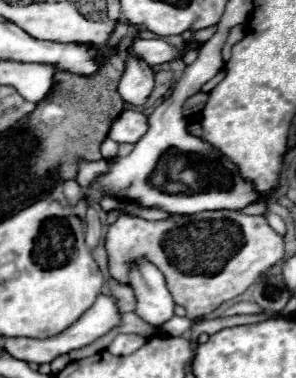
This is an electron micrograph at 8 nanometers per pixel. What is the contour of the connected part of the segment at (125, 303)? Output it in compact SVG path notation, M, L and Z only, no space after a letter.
M108 279L108 285L110 285L110 295L116 299L116 305L120 309L120 313L126 313L126 311L134 311L136 307L136 299L134 299L134 291L130 285L124 285L124 283L118 283L116 279Z

